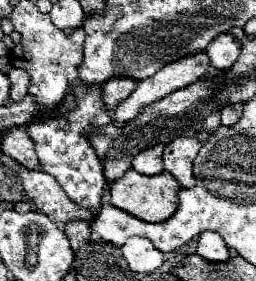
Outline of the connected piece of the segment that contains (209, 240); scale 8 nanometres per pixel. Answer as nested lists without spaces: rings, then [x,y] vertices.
[[[203,232],[197,240],[197,254],[209,262],[225,262],[229,258],[229,248],[215,232]]]

